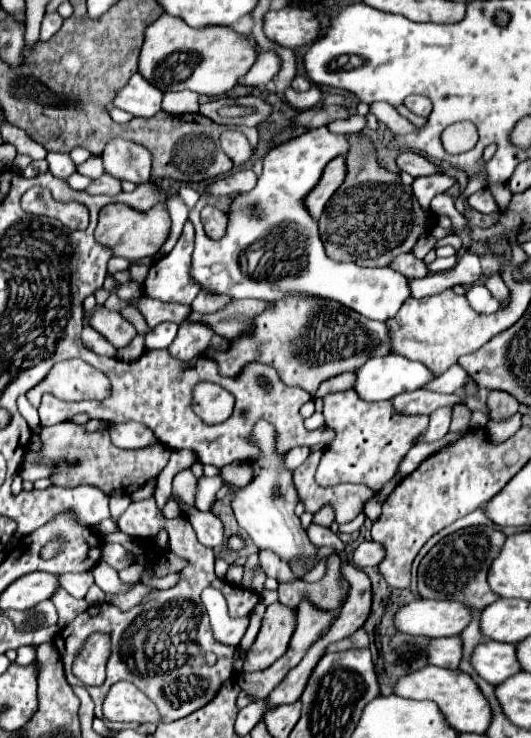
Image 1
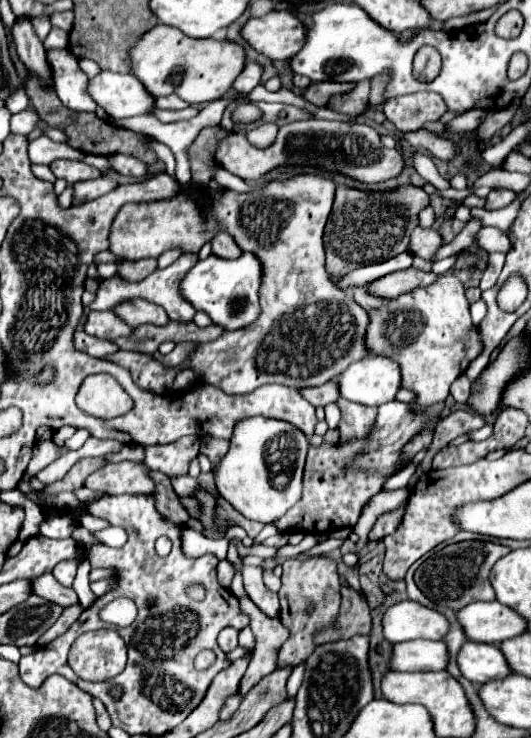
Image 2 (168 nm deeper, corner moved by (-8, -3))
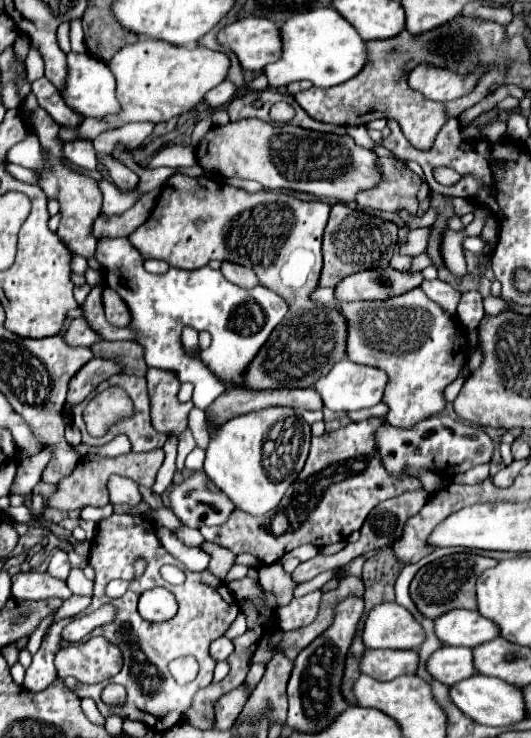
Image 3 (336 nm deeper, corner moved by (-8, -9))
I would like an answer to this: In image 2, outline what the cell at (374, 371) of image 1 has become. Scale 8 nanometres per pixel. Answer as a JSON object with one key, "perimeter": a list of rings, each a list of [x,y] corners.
{"perimeter":[[[369,356],[353,362],[341,378],[337,378],[341,396],[363,406],[381,406],[391,402],[401,388],[401,368],[385,356]]]}

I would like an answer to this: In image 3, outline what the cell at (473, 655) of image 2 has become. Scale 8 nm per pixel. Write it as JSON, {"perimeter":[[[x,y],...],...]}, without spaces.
{"perimeter":[[[441,646],[439,650],[435,650],[427,660],[425,668],[433,680],[441,680],[447,686],[457,684],[475,674],[471,650],[455,646]]]}

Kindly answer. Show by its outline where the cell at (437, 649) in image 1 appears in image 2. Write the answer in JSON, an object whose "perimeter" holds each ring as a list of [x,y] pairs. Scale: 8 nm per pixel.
{"perimeter":[[[401,642],[393,646],[393,670],[401,672],[427,672],[445,670],[449,664],[447,644],[441,642]]]}

